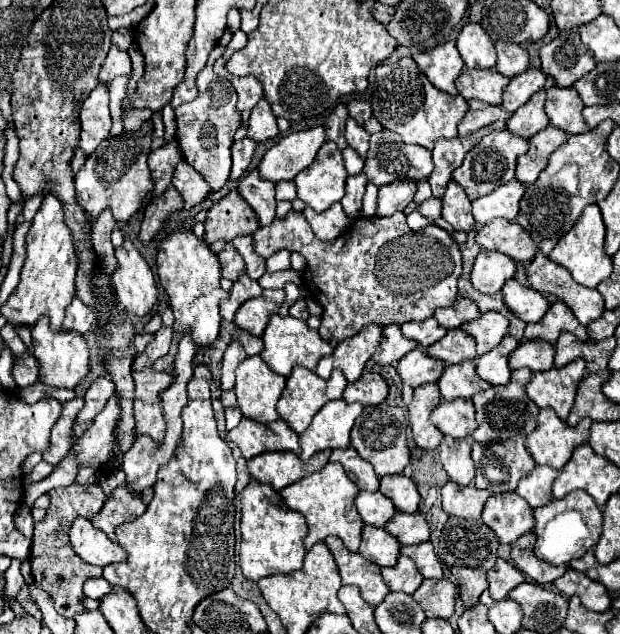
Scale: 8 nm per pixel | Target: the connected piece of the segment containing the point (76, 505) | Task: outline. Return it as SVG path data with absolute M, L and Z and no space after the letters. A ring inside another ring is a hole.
M72 482L70 486L50 490L48 496L50 496L48 514L42 522L34 524L34 538L32 538L32 550L30 550L32 578L34 578L36 586L44 588L52 596L56 612L64 618L72 618L74 614L84 610L84 606L80 604L80 598L84 596L84 592L82 592L84 580L92 578L92 576L100 576L102 568L88 566L88 562L82 562L80 556L74 550L70 550L70 540L68 540L70 524L76 516L92 518L96 512L100 512L100 508L106 500L106 494L100 488L100 484L84 484L82 486L82 484Z

